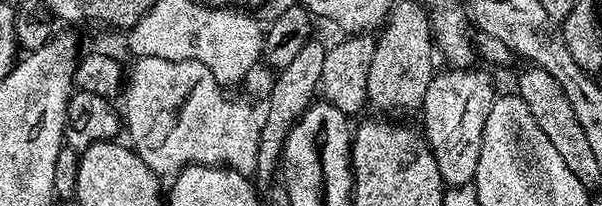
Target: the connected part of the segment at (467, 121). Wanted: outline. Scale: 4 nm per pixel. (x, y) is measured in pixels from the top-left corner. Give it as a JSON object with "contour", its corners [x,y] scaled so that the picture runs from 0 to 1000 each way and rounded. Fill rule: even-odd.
{"contour":[[[748,325],[743,354],[723,350],[718,403],[711,403],[711,461],[704,461],[698,563],[708,602],[704,660],[714,699],[718,752],[724,772],[724,811],[731,811],[731,850],[743,903],[779,898],[791,850],[791,791],[797,791],[797,694],[804,694],[804,597],[811,597],[811,539],[817,539],[817,500],[824,466],[821,393],[806,354],[806,330]]]}

